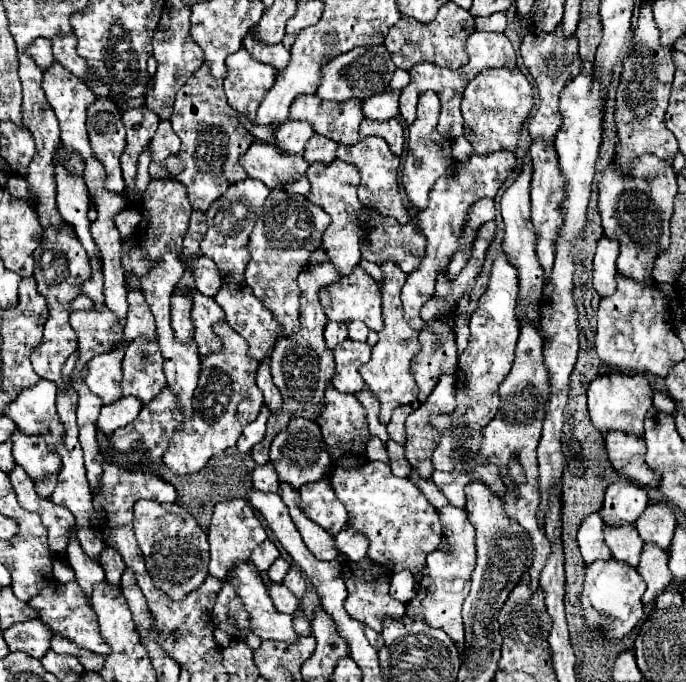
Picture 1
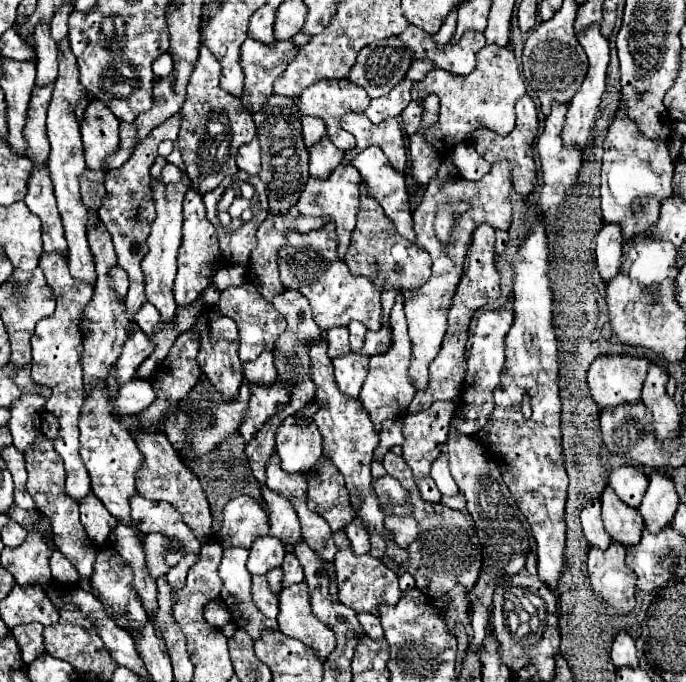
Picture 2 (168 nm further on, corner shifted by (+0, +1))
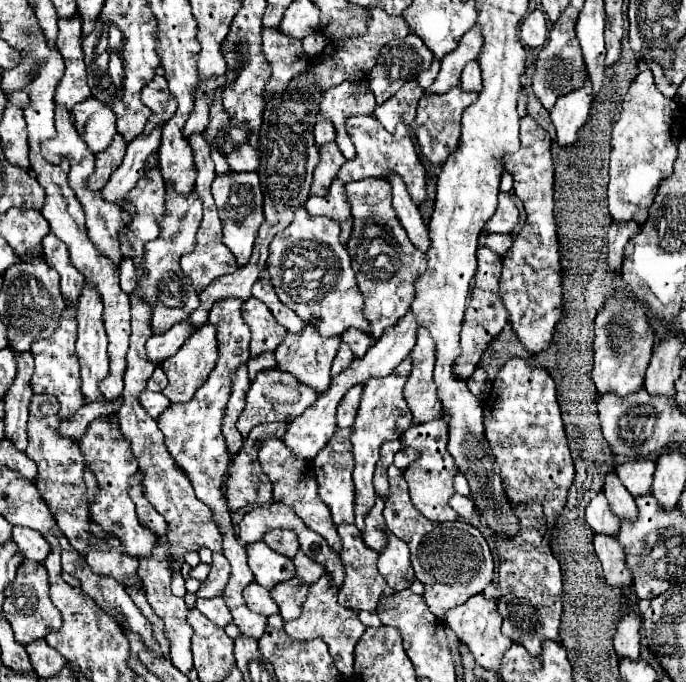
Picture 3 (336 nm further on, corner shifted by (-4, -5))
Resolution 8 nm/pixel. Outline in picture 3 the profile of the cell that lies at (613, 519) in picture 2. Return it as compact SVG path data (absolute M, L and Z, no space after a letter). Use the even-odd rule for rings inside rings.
M610 471L606 475L606 481L604 481L604 495L612 507L612 511L620 517L620 519L630 519L634 521L638 517L638 511L636 511L636 503L634 503L634 497L626 491L626 487L620 483L620 479L616 477L614 471Z

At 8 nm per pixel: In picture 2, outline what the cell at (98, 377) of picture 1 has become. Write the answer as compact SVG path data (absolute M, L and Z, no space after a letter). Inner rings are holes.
M136 329L130 335L130 339L124 343L122 355L120 355L120 359L116 361L116 367L114 367L118 385L124 385L124 383L128 383L128 381L134 379L136 369L152 353L152 349L154 349L152 339L146 337L140 329Z

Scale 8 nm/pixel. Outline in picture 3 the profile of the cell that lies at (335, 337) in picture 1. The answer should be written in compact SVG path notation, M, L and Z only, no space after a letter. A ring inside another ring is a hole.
M342 343L342 347L340 347L340 351L338 351L338 355L336 355L336 359L334 359L334 363L332 363L332 377L336 377L338 373L342 373L350 363L354 361L354 353L350 353L350 347L346 345L346 343Z

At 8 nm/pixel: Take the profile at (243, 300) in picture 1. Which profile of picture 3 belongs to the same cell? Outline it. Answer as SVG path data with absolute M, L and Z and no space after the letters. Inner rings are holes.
M254 297L244 301L242 317L252 329L252 341L250 341L252 357L258 357L258 353L264 353L264 351L274 351L282 343L282 337L288 333L282 325L276 323L270 309Z

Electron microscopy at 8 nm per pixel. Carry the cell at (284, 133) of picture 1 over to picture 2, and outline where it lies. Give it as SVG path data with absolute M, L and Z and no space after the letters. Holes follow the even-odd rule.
M302 117L302 137L304 145L312 147L322 135L326 135L326 125L318 117Z

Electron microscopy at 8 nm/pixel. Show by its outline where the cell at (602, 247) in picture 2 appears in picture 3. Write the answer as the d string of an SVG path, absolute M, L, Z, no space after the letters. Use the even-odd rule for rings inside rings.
M614 221L608 229L608 263L612 269L620 269L624 261L624 245L638 233L640 225L634 221L620 223Z

